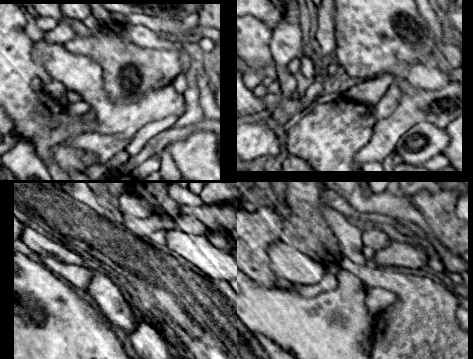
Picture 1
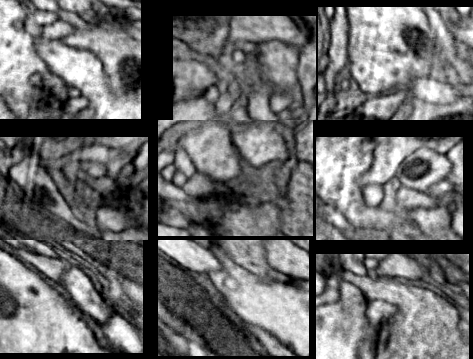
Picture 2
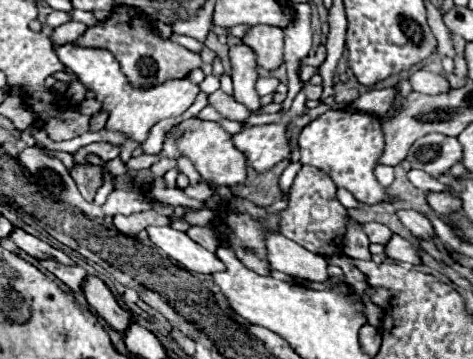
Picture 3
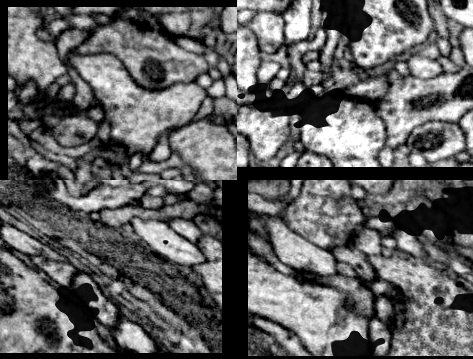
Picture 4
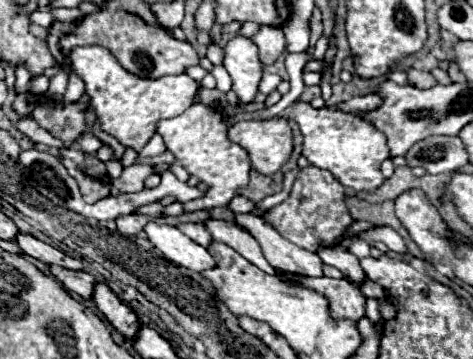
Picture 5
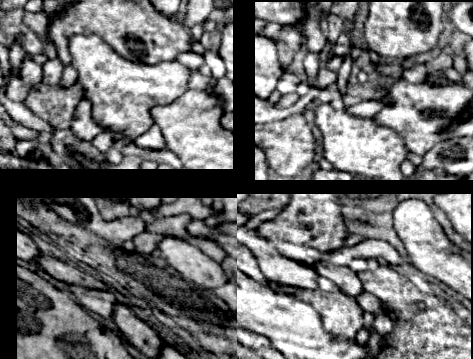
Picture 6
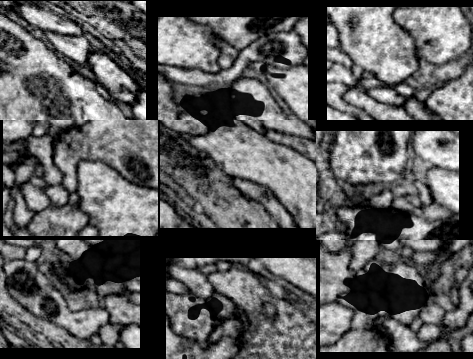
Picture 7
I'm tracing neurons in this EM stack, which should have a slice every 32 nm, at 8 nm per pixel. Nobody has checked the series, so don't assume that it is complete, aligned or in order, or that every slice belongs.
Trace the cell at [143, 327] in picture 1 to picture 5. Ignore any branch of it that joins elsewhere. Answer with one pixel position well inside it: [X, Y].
[154, 348]

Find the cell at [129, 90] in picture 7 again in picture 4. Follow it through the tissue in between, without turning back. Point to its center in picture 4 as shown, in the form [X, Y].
[108, 313]

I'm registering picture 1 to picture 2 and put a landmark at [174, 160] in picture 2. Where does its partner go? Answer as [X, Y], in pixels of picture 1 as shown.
[160, 167]

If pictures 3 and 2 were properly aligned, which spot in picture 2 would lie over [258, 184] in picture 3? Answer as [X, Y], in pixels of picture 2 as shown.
[255, 180]

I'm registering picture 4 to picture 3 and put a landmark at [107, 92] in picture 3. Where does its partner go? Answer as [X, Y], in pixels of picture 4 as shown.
[115, 99]

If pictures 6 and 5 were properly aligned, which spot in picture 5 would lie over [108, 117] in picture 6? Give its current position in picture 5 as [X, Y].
[112, 128]

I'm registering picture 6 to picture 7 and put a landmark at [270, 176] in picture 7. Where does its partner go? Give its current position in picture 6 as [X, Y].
[266, 322]

